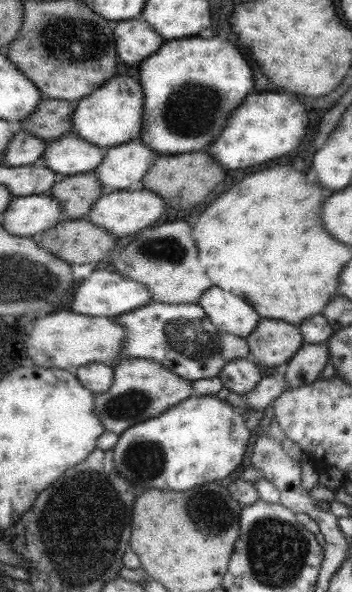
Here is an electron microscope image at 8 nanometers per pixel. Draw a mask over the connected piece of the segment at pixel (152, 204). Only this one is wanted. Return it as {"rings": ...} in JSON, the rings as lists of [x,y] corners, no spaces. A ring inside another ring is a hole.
{"rings":[[[136,187],[100,195],[91,203],[86,220],[92,226],[100,227],[112,236],[136,237],[134,235],[136,231],[145,231],[150,228],[162,212],[164,212],[164,202],[161,197]]]}

